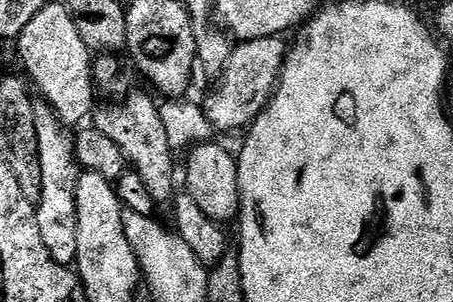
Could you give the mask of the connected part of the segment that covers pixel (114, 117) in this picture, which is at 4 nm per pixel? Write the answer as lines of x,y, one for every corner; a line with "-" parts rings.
131,94
124,102
115,102
103,111
94,115
94,129
105,132
117,148
126,155
135,173
144,182
155,204
174,203
177,187
175,187
175,158
169,146
168,133
161,122
161,112
157,102
147,94

